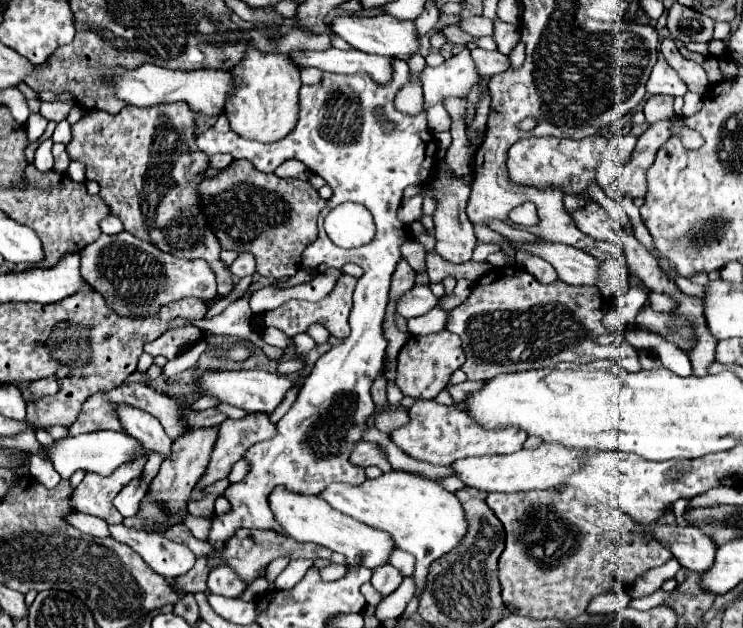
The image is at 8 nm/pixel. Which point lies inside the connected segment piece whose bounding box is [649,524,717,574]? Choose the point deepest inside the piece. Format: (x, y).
(695, 551)

